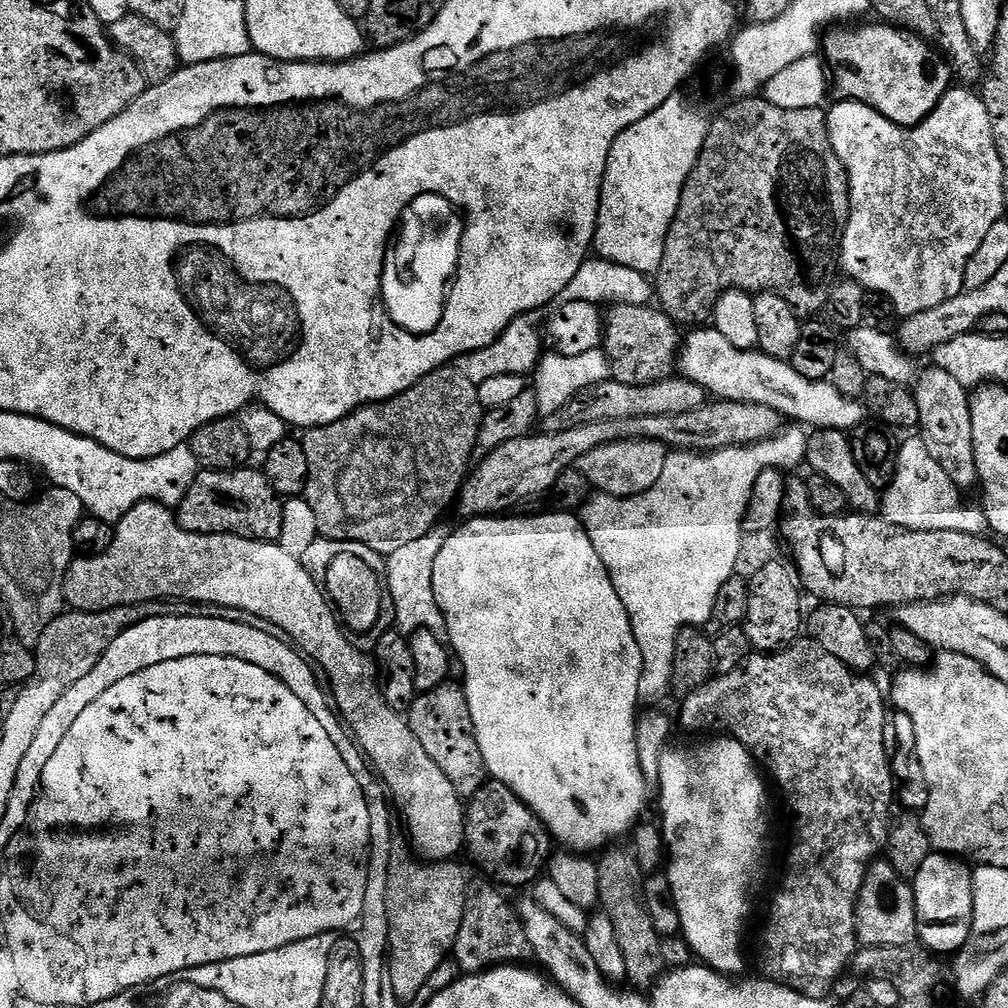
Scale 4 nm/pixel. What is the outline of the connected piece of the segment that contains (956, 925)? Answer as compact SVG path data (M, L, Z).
M933 852L912 880L915 890L917 937L930 952L943 956L960 951L973 935L973 869L961 859Z

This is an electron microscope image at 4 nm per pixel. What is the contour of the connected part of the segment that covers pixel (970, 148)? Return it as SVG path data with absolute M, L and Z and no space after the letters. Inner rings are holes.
M949 87L948 92L938 102L938 106L927 118L915 126L901 126L890 122L882 114L878 114L870 106L860 104L857 100L840 100L833 108L827 109L828 133L834 146L834 154L842 162L848 175L850 190L850 214L848 225L844 228L844 237L840 243L839 267L844 268L851 279L856 280L869 293L881 292L894 307L900 311L901 317L918 314L922 310L931 310L934 306L942 306L950 298L965 291L964 276L967 263L990 231L990 226L998 222L1004 215L1004 180L1006 174L1002 170L1002 158L998 158L998 146L994 146L994 130L990 130L990 114L986 114L986 106L979 95L967 92L964 88Z

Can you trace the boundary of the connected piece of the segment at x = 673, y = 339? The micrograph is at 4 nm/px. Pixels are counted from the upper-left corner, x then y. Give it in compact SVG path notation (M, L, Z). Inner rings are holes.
M613 304L607 309L603 321L602 352L607 359L611 379L626 386L646 386L665 380L677 371L682 336L676 333L676 321L659 307Z

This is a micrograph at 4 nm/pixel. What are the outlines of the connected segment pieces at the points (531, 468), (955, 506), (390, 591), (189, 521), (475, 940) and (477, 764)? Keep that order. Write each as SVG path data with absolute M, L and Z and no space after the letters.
M716 400L705 402L698 410L690 410L688 414L654 414L642 418L610 418L602 422L590 422L578 426L574 430L562 430L547 434L533 434L514 438L514 442L506 442L498 446L498 450L487 453L480 465L469 471L464 485L460 487L458 505L464 518L492 518L497 514L507 513L515 504L528 500L531 496L540 496L551 493L554 482L558 480L558 474L562 474L568 468L575 468L578 458L582 454L588 454L590 450L596 450L598 446L604 446L610 442L619 440L653 440L662 442L669 450L682 452L717 452L719 448L741 448L743 444L757 444L763 440L769 440L782 430L782 417L778 410L762 404L747 404L746 402L734 402L733 400Z
M923 439L903 441L898 454L898 466L892 485L882 496L882 515L891 524L909 528L915 532L922 530L954 530L968 532L971 536L981 535L988 528L983 507L967 508L961 489L950 482L946 470L934 462L928 445Z
M444 526L431 528L429 532L422 534L422 538L401 546L399 550L394 550L394 554L387 556L386 596L389 601L392 599L392 612L396 615L395 631L411 634L418 630L430 630L434 638L448 640L446 618L434 598L434 561L438 559L442 546L446 546L449 534L449 529L444 529Z
M252 466L236 468L233 472L210 472L202 470L194 478L186 498L182 498L180 507L175 509L176 522L187 532L197 532L203 536L237 536L247 540L279 541L282 534L282 510L284 500L271 488L263 471L252 469Z
M488 884L482 885L477 892L475 889L469 895L468 909L464 912L462 926L456 939L454 960L456 956L456 964L461 968L459 971L464 974L519 965L527 961L524 959L529 958L532 951L519 911L500 893L503 891L499 887Z
M445 682L429 692L421 692L406 713L408 725L414 730L418 742L430 754L430 759L450 778L450 786L467 802L489 779L488 767L482 758L463 687L456 682Z

